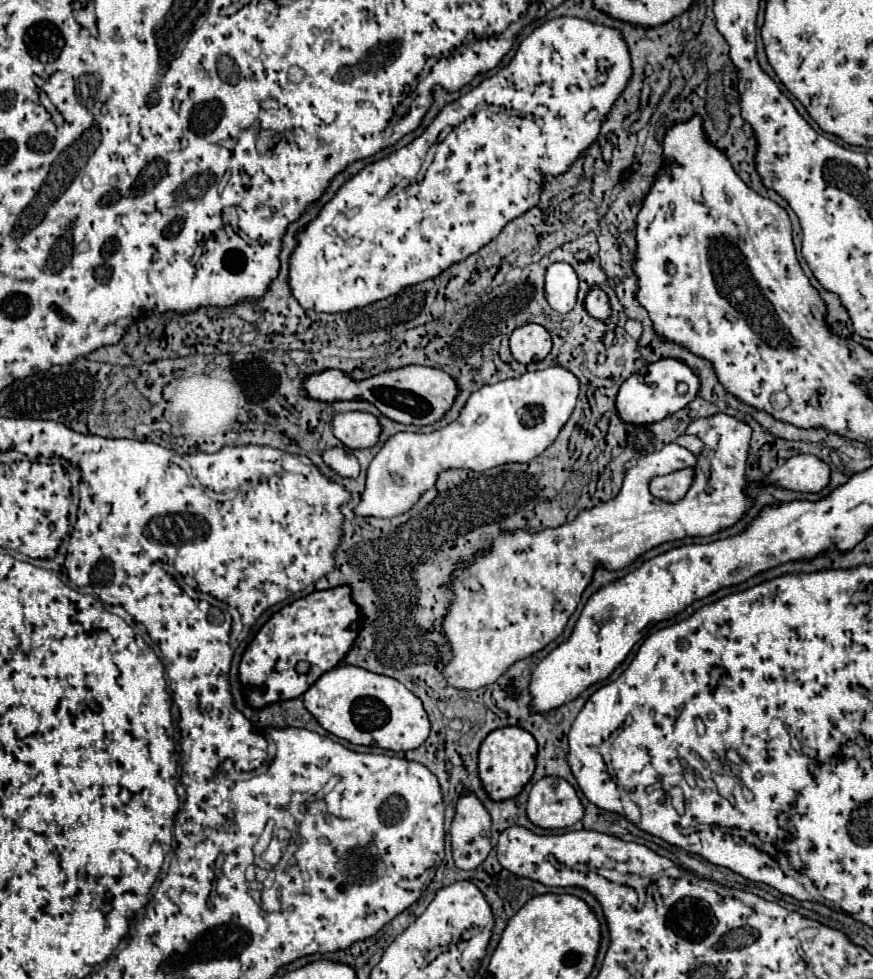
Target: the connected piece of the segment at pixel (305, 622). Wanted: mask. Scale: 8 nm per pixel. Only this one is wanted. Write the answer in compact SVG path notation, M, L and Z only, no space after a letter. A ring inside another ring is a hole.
M348 587L314 591L274 613L246 647L238 667L238 677L246 691L246 703L252 709L262 709L274 701L300 697L322 673L334 669L348 653L356 639L356 631L350 629L356 619L358 607L350 601ZM300 661L310 665L306 673L296 671Z

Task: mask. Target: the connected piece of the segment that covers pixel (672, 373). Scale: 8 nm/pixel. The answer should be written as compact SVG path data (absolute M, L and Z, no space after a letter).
M660 359L656 363L646 365L630 379L626 379L616 395L616 409L622 421L632 425L650 425L658 423L682 407L686 407L698 395L698 377L680 361Z

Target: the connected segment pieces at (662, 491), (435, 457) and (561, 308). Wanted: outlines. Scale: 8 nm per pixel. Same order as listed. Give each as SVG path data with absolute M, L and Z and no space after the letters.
M682 469L664 477L654 477L650 481L650 493L662 501L678 501L686 495L692 483L692 469Z
M562 367L484 385L468 397L458 419L450 425L434 433L392 435L370 461L366 487L354 513L360 517L396 517L434 485L440 471L450 467L486 471L504 463L532 461L556 439L576 405L576 397L578 379Z
M554 263L546 269L546 301L558 313L568 313L576 303L578 277L566 263Z

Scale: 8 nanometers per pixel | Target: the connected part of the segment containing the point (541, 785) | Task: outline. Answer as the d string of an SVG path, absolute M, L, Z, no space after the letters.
M544 777L530 791L526 815L536 827L566 829L582 819L584 807L570 783L558 777Z

